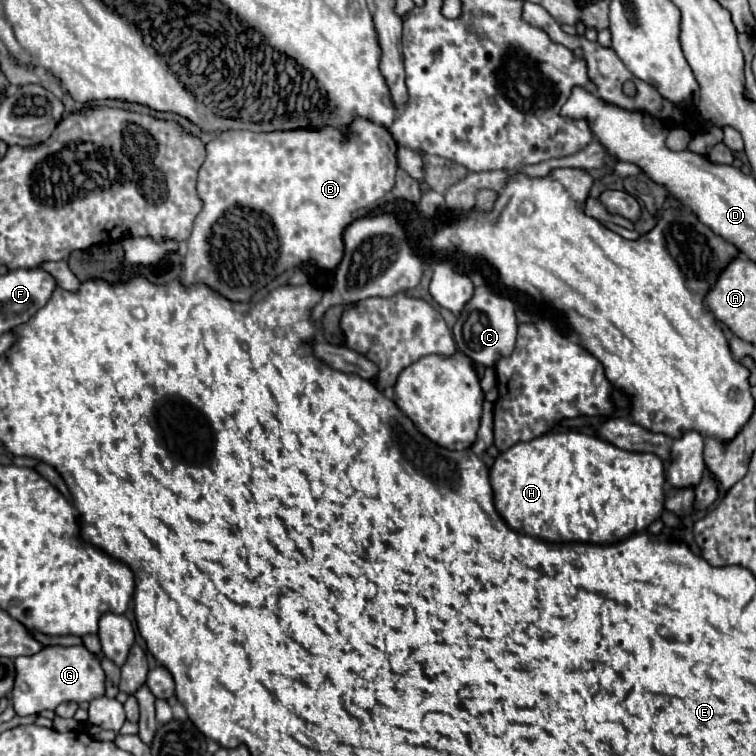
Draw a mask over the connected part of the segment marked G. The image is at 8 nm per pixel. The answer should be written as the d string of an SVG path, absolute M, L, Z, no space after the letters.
M49 645L31 657L15 659L15 685L11 691L13 709L17 715L33 715L43 709L55 709L65 701L91 701L105 693L105 673L101 659L89 653L83 645L59 647Z

